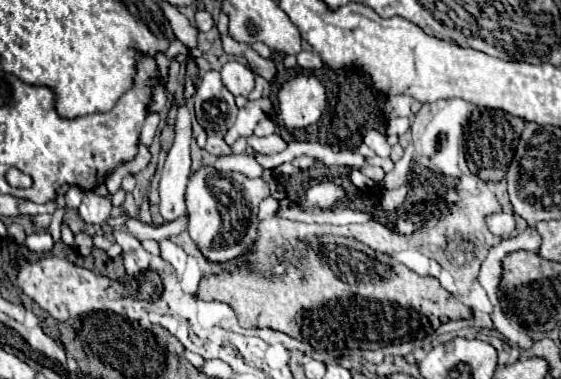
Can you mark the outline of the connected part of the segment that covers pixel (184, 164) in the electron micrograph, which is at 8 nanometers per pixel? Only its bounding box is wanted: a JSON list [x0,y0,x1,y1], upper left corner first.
[160,103,192,221]

